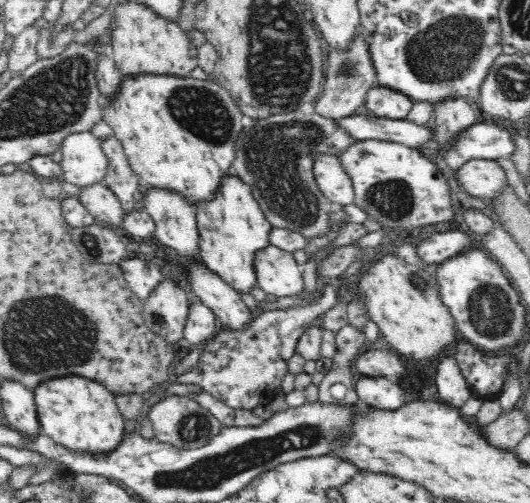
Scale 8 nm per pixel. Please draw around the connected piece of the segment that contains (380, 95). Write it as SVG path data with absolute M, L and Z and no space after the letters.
M372 86L365 94L363 112L385 119L406 119L413 106L412 100L389 88Z

